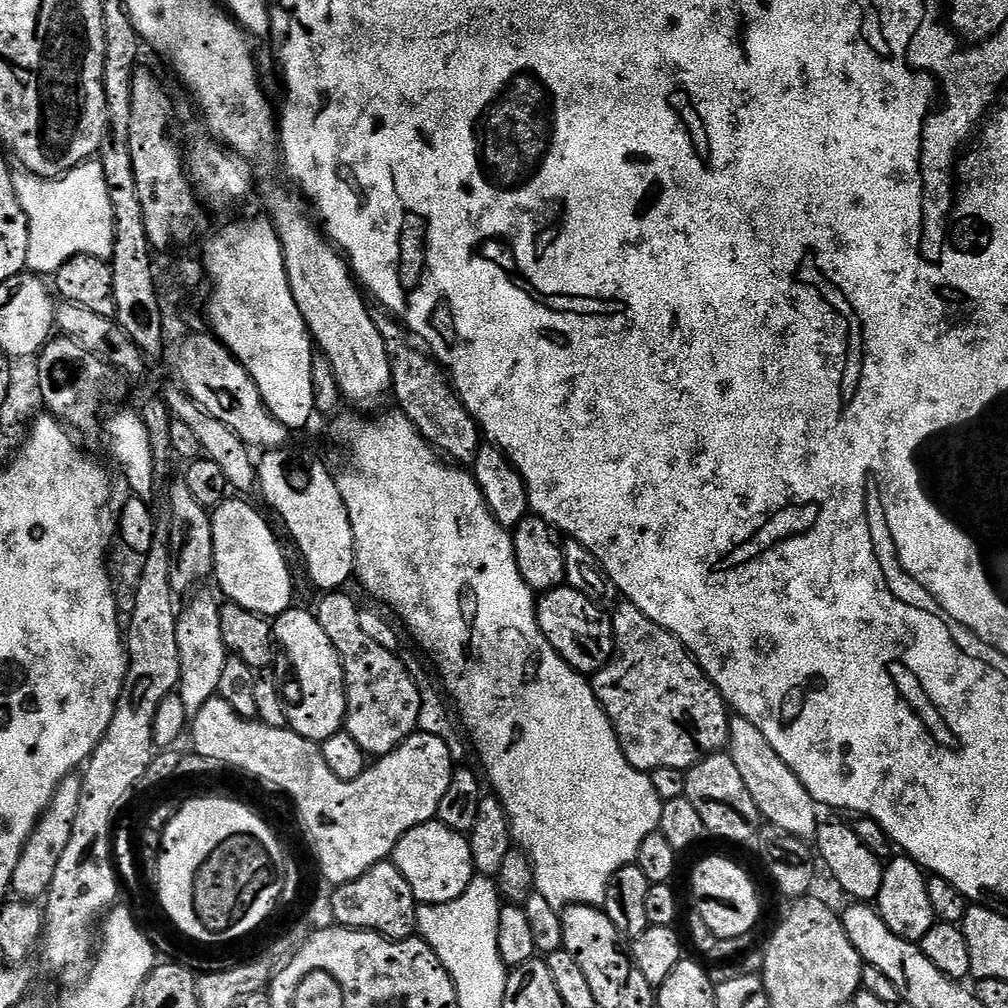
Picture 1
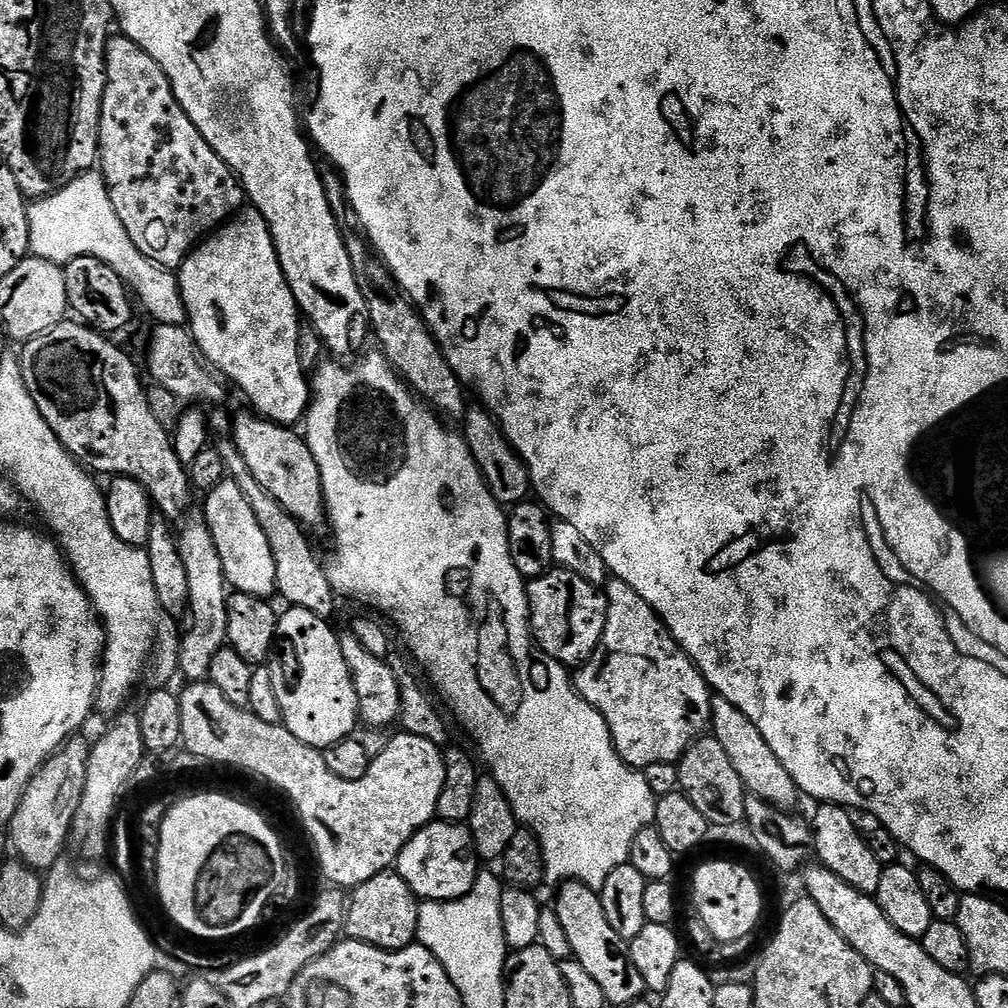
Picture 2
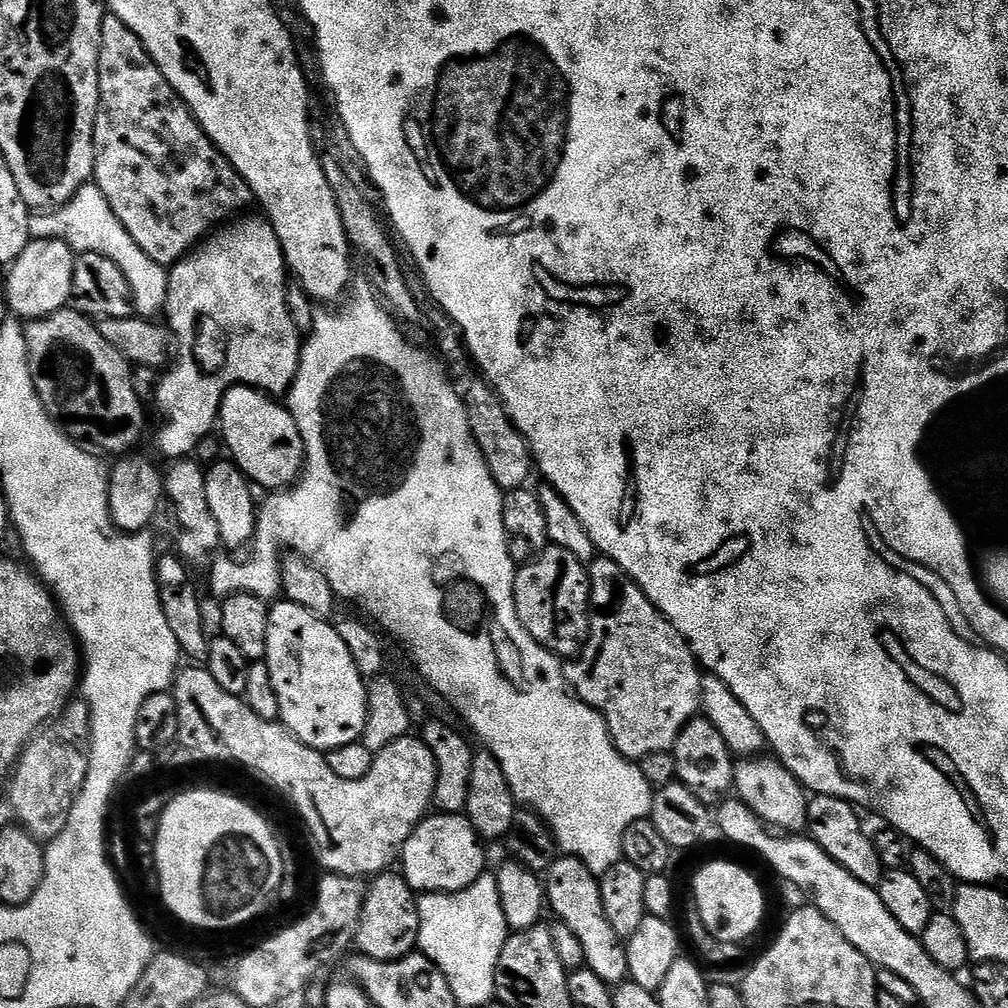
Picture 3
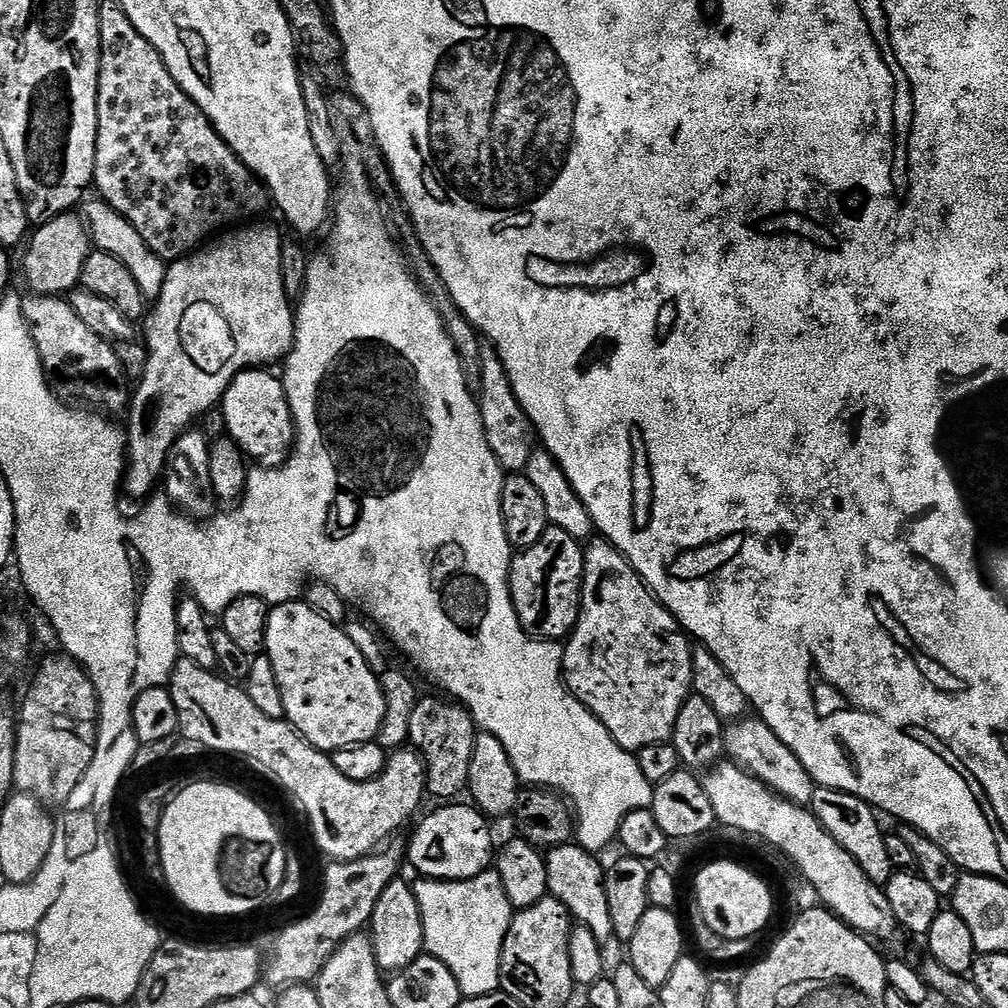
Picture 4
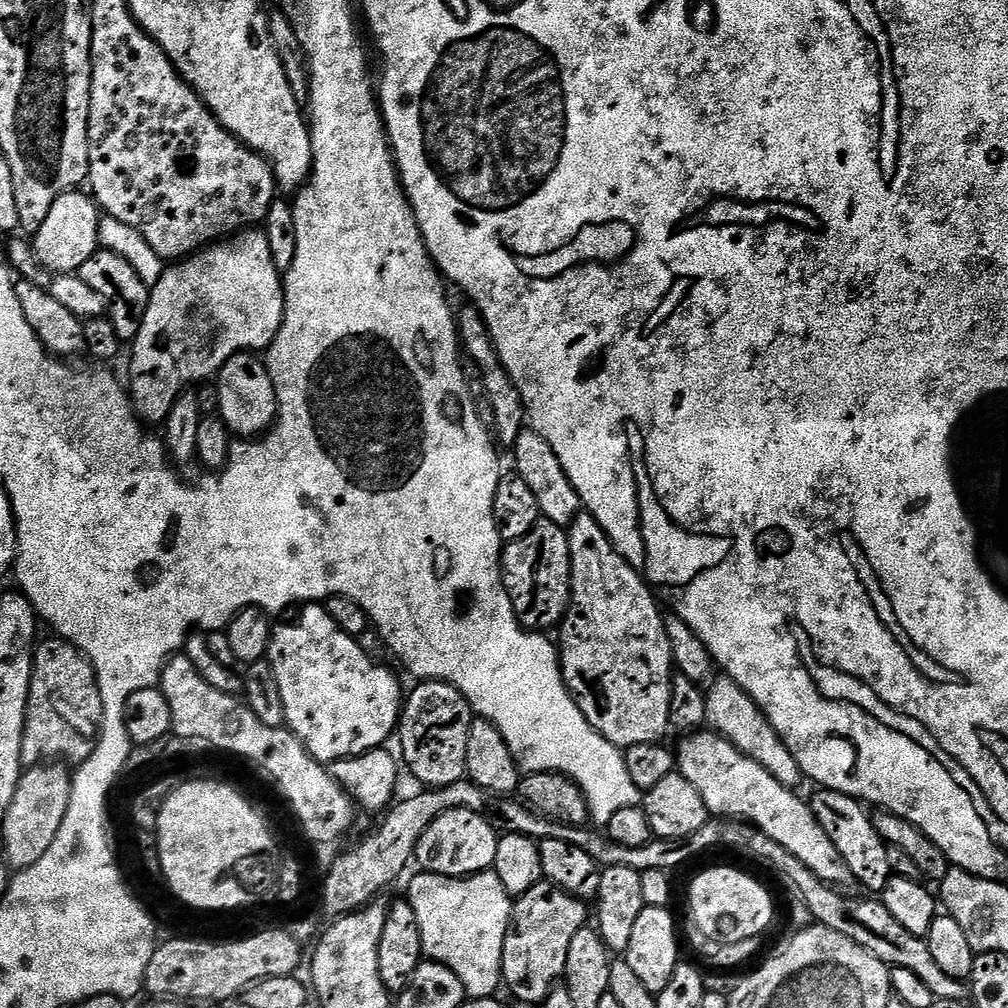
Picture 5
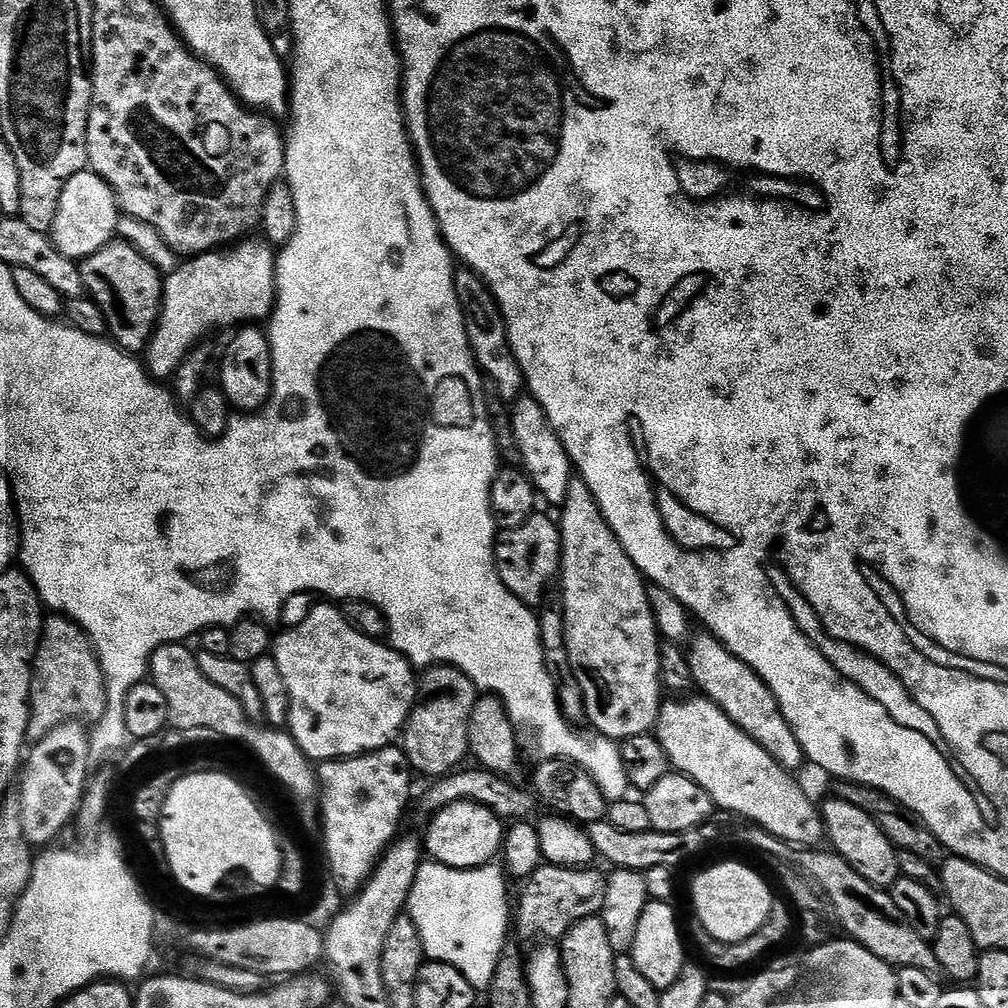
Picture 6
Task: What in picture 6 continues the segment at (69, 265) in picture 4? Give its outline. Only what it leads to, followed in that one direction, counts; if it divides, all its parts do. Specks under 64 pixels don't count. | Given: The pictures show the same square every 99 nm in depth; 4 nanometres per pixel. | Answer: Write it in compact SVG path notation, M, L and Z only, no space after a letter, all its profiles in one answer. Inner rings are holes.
M91 170L79 172L66 182L62 190L58 214L50 233L51 242L66 258L77 262L85 260L90 254L102 250L102 246L112 243L121 215L116 195L100 175Z

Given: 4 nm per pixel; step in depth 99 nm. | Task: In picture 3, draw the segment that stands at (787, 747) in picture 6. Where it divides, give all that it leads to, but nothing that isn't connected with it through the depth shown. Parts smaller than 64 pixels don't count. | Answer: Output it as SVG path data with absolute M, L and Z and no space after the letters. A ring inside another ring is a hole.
M757 754L751 758L736 760L734 770L734 792L741 804L746 805L752 813L764 821L769 829L780 834L800 834L808 826L809 793L799 778L780 763L779 759L763 760L763 755Z

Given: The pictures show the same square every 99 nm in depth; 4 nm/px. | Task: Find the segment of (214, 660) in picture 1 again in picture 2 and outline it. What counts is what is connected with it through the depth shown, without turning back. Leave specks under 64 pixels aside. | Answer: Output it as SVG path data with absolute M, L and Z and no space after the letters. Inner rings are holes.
M189 519L183 525L184 529L178 532L178 543L182 563L186 566L187 583L189 586L189 602L187 615L191 618L192 625L188 628L188 633L183 633L180 641L180 666L179 675L185 676L188 682L204 682L208 680L210 674L210 664L214 662L214 654L218 654L220 648L225 647L228 631L226 630L226 606L230 595L230 585L224 579L224 571L222 570L222 558L218 558L218 546L214 546L214 538L210 534L207 524L203 519Z

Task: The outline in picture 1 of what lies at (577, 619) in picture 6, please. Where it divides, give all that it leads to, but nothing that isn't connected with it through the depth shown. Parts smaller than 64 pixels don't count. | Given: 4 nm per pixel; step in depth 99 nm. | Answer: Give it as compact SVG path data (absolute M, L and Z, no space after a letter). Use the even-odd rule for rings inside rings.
M617 603L610 619L616 647L608 665L595 673L590 683L598 702L604 707L604 713L612 721L612 731L619 738L630 766L647 773L658 766L687 770L701 760L702 754L725 751L728 747L730 709L712 679L693 660L692 653L665 628L646 618L638 606Z

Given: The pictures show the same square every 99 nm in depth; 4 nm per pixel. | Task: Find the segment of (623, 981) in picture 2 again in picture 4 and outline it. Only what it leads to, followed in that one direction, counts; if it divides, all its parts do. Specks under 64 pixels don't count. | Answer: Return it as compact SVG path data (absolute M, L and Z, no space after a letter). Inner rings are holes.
M569 842L549 848L546 852L546 882L548 891L562 906L566 906L569 916L579 927L590 930L602 946L613 939L613 923L610 922L610 906L606 906L606 886L604 885L605 865L600 865L593 853Z

